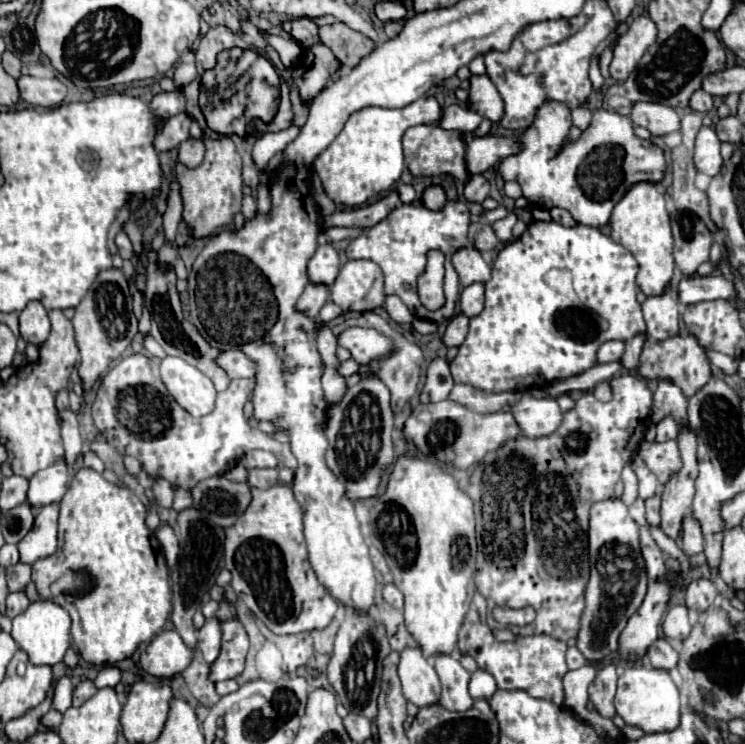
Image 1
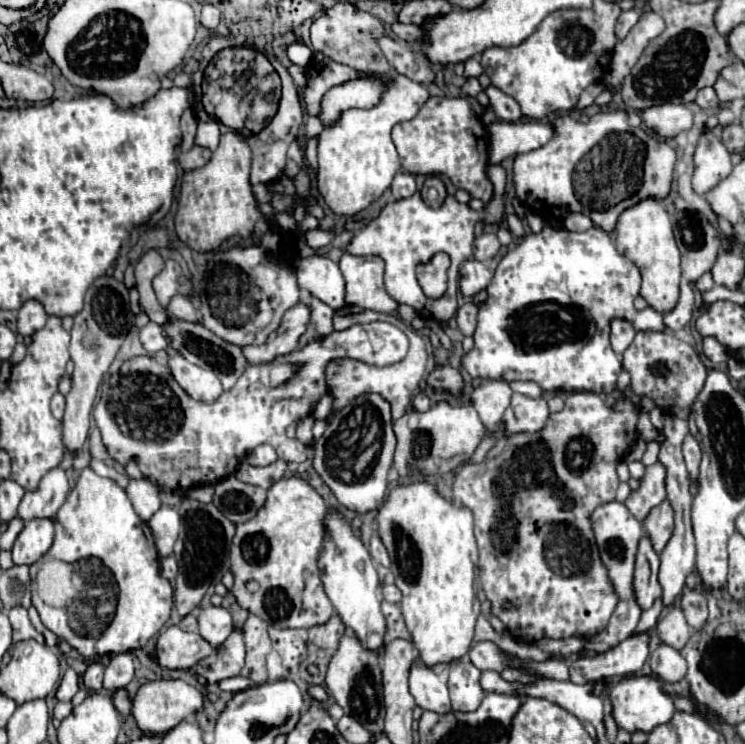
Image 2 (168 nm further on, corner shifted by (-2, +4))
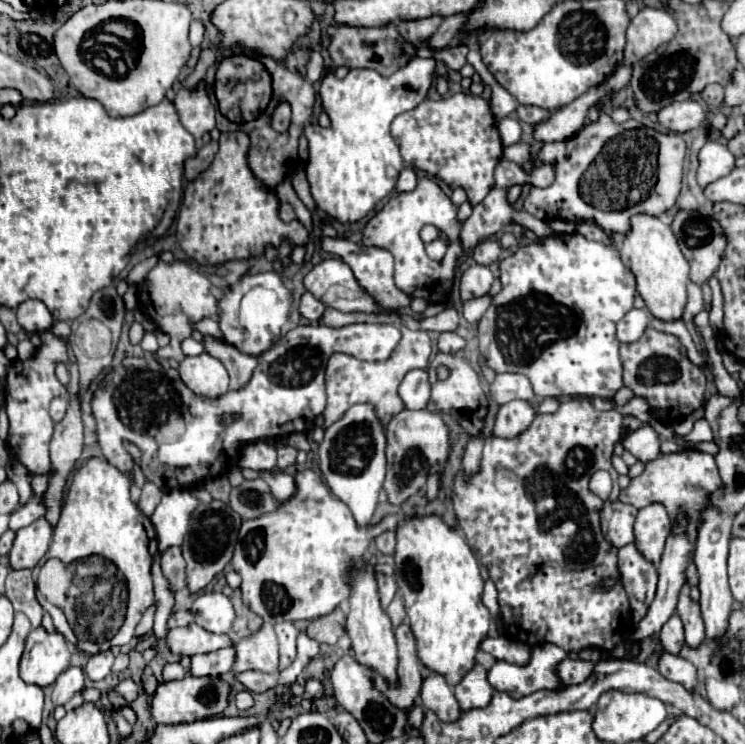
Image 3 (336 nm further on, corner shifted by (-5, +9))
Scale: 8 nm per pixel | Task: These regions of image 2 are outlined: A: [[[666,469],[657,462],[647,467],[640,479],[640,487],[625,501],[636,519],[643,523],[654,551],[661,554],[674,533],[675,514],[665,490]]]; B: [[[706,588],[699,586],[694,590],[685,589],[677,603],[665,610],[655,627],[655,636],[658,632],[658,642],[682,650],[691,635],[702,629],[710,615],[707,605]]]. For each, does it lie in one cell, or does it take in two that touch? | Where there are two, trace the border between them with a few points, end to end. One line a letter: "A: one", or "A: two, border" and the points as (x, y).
A: two, border (666, 499), (658, 503), (642, 522)
B: two, border (677, 603), (687, 624), (694, 631)

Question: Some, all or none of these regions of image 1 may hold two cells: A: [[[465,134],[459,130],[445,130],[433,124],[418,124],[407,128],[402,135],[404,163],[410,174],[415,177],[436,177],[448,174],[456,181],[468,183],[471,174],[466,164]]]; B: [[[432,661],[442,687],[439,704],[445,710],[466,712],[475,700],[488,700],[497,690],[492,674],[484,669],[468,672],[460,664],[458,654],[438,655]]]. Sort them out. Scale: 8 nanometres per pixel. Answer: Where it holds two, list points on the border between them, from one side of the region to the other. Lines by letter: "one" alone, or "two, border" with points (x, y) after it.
A: one
B: two, border (471, 673), (468, 692), (474, 700)

